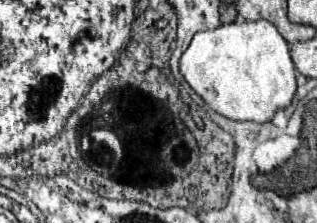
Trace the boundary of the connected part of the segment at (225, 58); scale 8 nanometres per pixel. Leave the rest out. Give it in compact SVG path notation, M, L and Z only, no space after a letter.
M236 20L214 30L196 32L186 52L180 56L180 74L190 88L218 114L240 122L270 122L274 112L286 108L296 94L296 70L290 58L288 42L280 36L276 26L268 20Z

